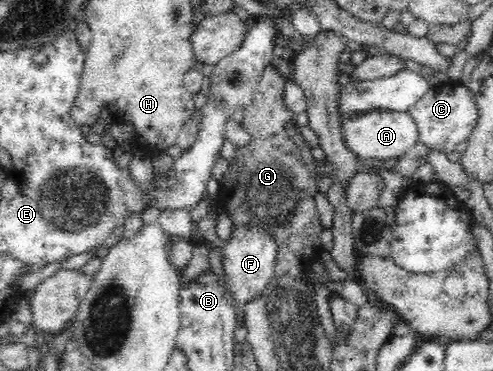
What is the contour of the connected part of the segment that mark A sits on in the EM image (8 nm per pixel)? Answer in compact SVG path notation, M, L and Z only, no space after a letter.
M384 109L354 113L342 119L342 139L359 160L400 158L406 150L418 143L418 127L408 111L398 112Z

